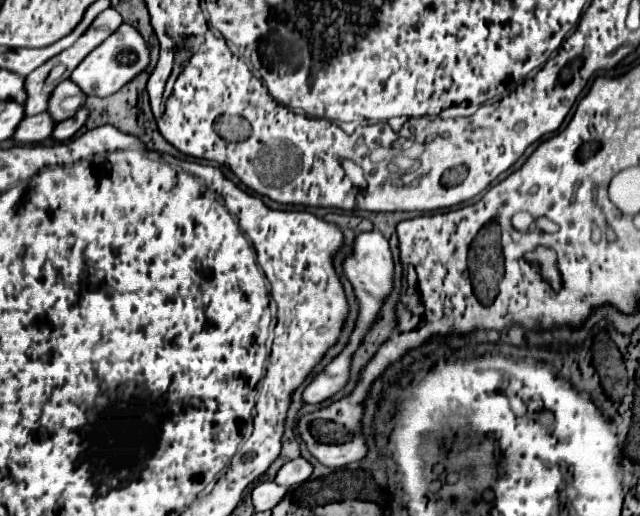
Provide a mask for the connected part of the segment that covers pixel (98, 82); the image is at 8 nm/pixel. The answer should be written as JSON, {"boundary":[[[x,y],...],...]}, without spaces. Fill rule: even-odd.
{"boundary":[[[122,23],[118,31],[114,31],[102,45],[98,45],[72,73],[72,81],[80,85],[86,95],[110,97],[120,91],[126,83],[130,83],[136,75],[140,75],[150,63],[150,49],[144,37],[128,23]]]}

